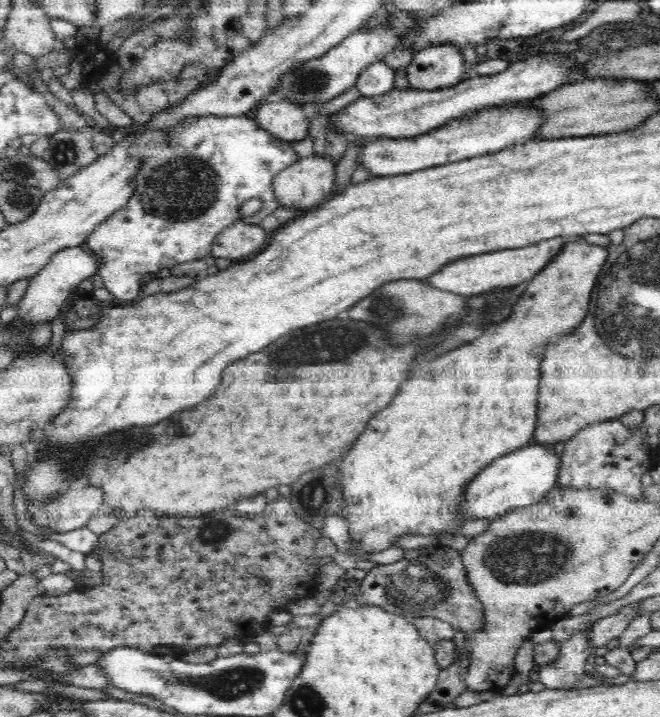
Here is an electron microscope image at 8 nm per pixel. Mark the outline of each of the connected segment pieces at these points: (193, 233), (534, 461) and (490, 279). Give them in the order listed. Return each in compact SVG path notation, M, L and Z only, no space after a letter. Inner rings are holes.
M199 115L182 119L174 128L154 128L137 137L128 149L130 157L142 159L135 177L135 189L126 206L113 212L94 228L86 240L88 248L100 260L100 276L104 288L114 295L115 304L127 304L139 299L144 278L156 274L160 268L172 268L190 260L200 260L211 254L212 245L225 229L242 221L248 225L259 222L278 208L273 194L272 181L282 171L298 160L293 144L273 140L244 116ZM250 198L260 198L262 206L252 216L240 216L238 207Z
M531 443L523 449L495 458L465 485L464 498L461 498L458 514L462 514L464 520L494 520L516 509L535 505L550 489L557 486L559 462L559 456L554 453L552 447L532 446Z
M586 234L580 236L552 238L534 245L520 248L495 251L480 254L476 257L463 258L454 261L438 273L426 278L426 282L440 290L461 295L498 292L499 289L514 289L522 282L531 281L536 275L550 265L556 256L572 241L585 241L602 249L612 248L608 234Z

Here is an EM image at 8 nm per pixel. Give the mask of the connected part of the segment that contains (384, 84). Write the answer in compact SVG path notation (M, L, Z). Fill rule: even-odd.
M382 60L368 66L360 73L360 78L355 86L364 98L384 95L395 89L394 76L396 76L396 72Z

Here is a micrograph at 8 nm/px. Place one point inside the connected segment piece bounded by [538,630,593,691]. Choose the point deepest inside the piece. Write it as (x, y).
(569, 666)

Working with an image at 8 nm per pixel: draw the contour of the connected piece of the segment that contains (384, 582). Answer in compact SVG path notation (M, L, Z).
M446 545L406 549L404 556L391 564L379 564L367 572L357 596L359 606L378 606L385 612L406 618L410 623L420 618L436 618L450 623L465 634L482 633L486 615L482 602L468 583L461 553Z

